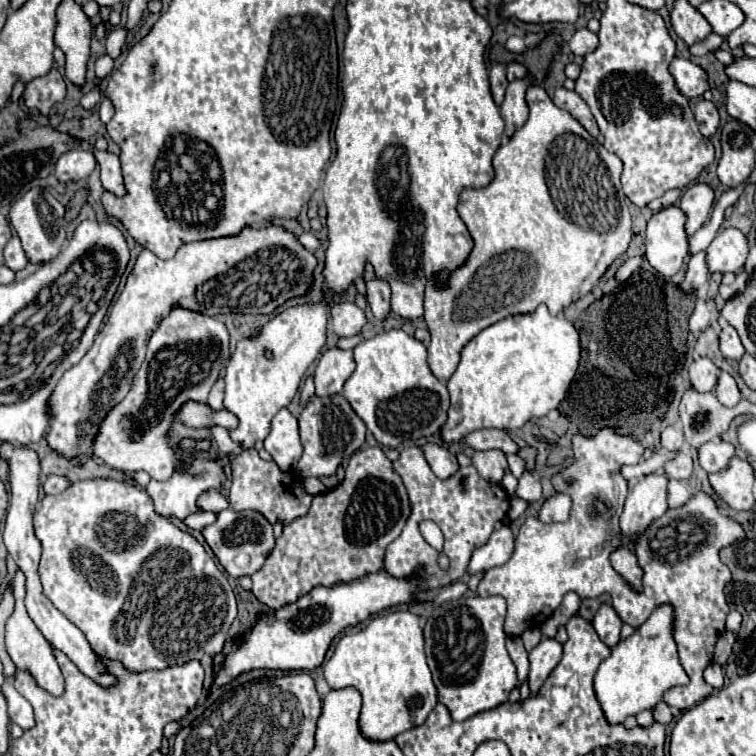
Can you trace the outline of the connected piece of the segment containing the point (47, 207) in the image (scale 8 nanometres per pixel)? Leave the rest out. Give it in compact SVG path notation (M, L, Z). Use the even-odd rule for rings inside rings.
M32 189L20 197L10 209L10 225L22 241L22 249L30 263L52 263L64 249L66 243L66 221L64 207L44 189Z

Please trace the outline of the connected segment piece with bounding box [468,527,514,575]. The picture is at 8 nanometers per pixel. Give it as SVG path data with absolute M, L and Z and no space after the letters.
M502 527L500 531L492 533L492 537L484 547L472 553L468 573L472 575L476 571L488 571L492 567L504 565L512 557L512 551L514 551L514 533L510 531L510 527Z

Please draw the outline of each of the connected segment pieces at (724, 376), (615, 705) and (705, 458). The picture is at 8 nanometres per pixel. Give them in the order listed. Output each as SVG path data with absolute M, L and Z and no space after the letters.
M726 371L720 373L718 385L716 385L714 393L716 393L716 397L720 399L720 403L726 405L726 407L734 407L734 405L738 405L738 401L742 399L740 389L738 389L734 377L732 377L730 373L726 373Z
M662 603L652 611L652 615L626 639L620 639L618 645L612 647L612 653L608 659L604 659L596 671L594 677L594 691L602 705L602 711L610 723L622 723L628 715L638 715L644 709L654 709L658 701L662 701L662 695L676 685L688 685L690 679L680 663L678 657L678 645L674 641L674 607L670 603Z
M708 441L698 449L698 457L700 457L700 465L708 473L716 473L728 467L730 459L734 457L734 445L724 441Z

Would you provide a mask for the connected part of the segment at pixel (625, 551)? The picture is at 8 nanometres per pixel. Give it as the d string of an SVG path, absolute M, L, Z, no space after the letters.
M628 547L616 549L616 551L612 553L610 561L612 561L612 567L614 567L620 575L624 575L624 579L626 579L628 583L632 583L632 587L636 587L636 589L642 587L642 583L640 583L642 571L640 571L640 567L638 567L638 563L636 563L636 557L632 555L632 551L630 551Z

